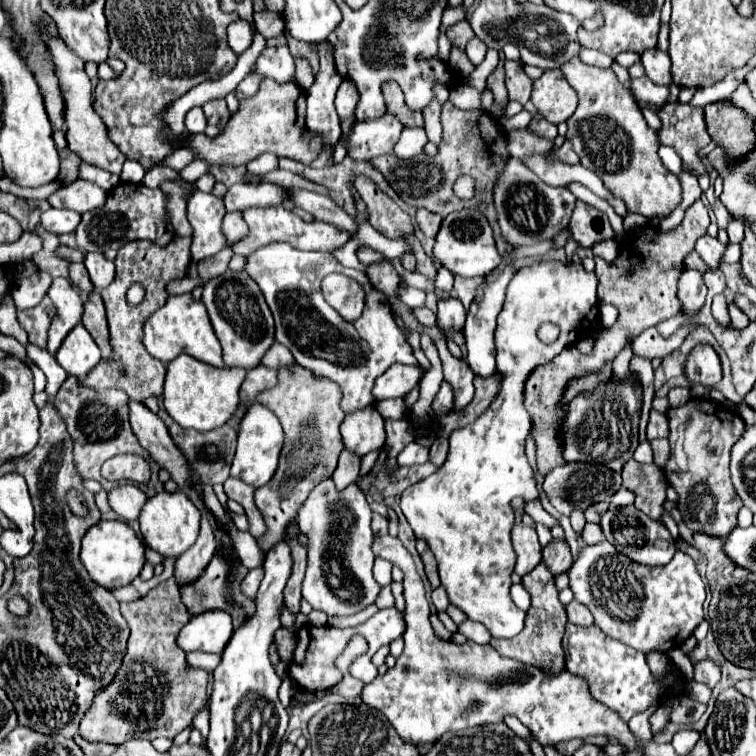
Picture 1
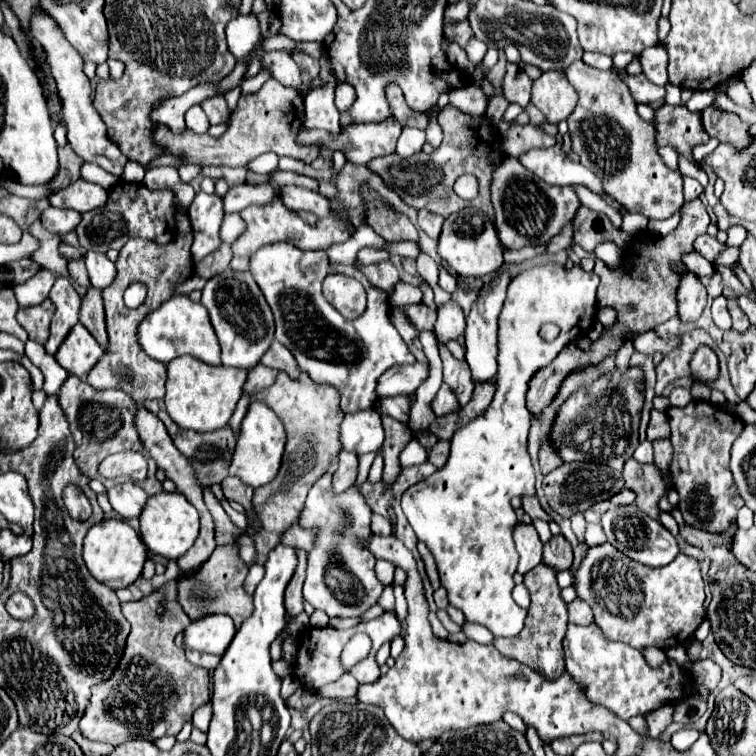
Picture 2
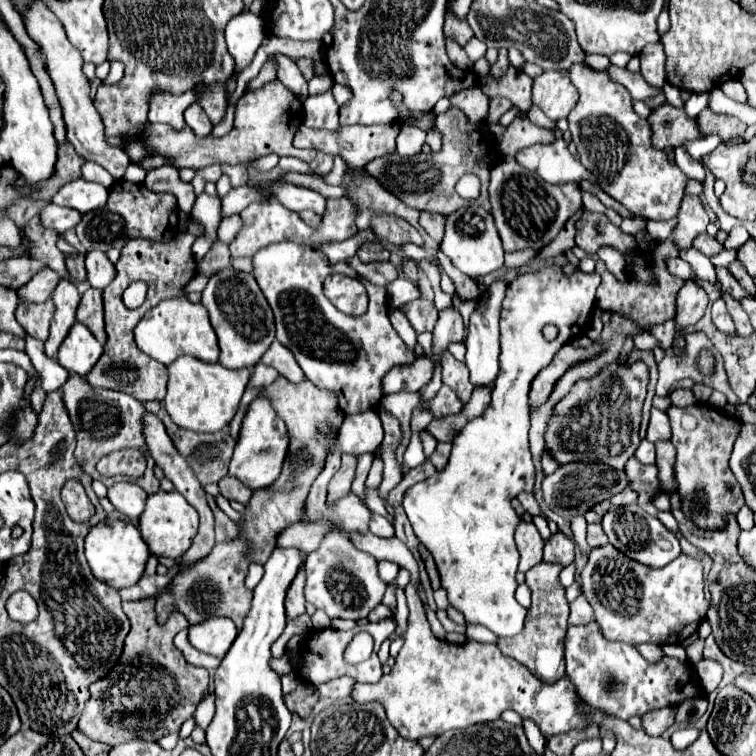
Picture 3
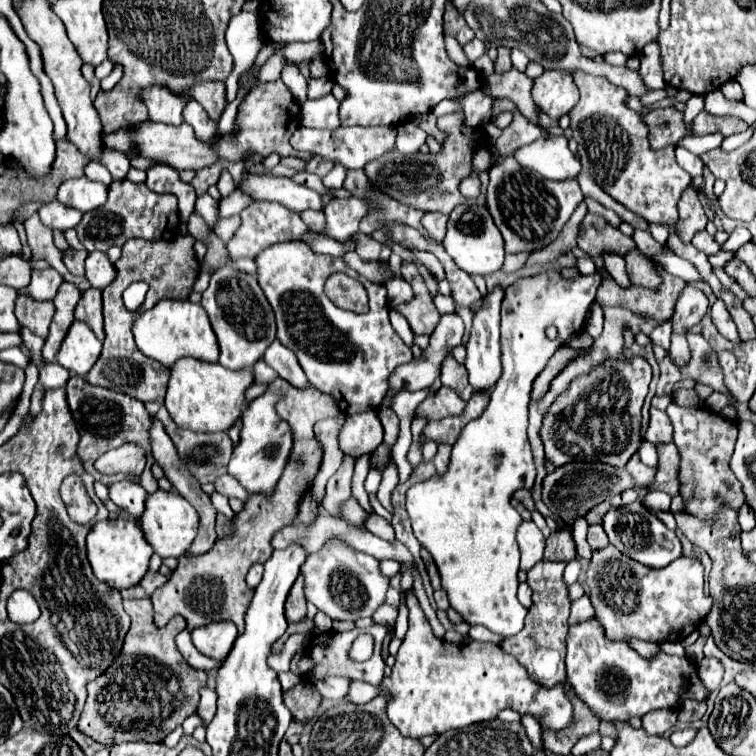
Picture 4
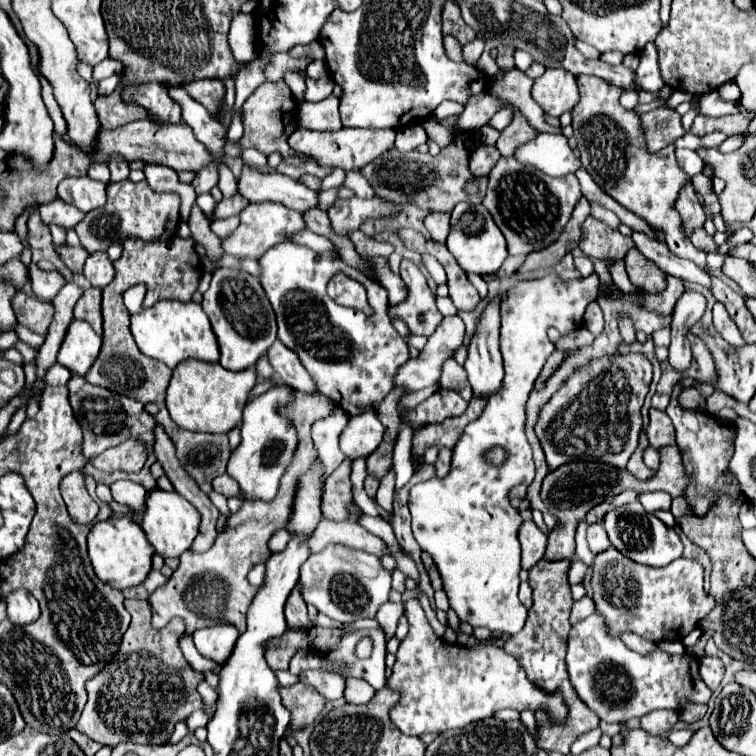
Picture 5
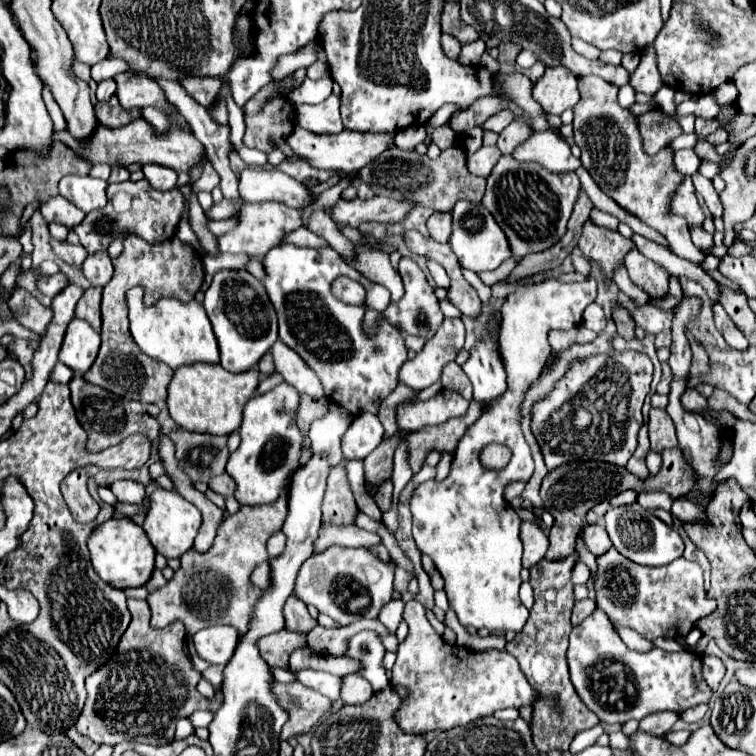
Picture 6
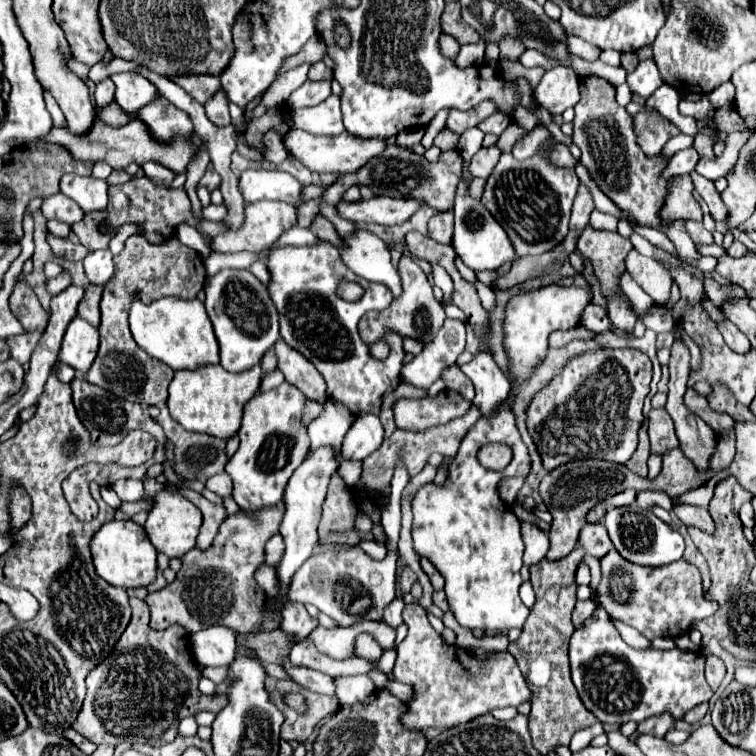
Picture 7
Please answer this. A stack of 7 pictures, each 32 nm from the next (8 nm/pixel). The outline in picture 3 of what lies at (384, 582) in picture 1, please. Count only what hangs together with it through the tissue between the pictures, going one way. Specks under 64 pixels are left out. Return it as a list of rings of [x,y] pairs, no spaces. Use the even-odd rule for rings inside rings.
[[[386,560],[378,562],[378,572],[380,572],[380,578],[382,578],[382,580],[386,580],[386,582],[392,582],[392,580],[396,578],[398,570],[400,570],[400,566],[398,566],[398,564],[394,564],[394,562]]]

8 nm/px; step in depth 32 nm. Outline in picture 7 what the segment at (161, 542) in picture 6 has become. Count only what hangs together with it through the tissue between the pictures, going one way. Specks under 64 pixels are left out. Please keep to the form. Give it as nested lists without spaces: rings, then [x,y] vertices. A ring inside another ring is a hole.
[[[160,490],[154,496],[154,506],[144,524],[154,548],[166,554],[168,558],[182,558],[188,550],[192,550],[196,546],[200,526],[202,526],[202,512],[180,492],[168,492],[168,490]]]

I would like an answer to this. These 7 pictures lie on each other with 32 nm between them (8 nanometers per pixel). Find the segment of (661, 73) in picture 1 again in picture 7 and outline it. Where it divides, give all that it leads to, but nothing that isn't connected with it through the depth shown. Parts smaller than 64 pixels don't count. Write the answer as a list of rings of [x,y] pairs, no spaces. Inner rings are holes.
[[[644,60],[636,66],[634,72],[630,72],[626,76],[626,84],[630,86],[630,90],[642,98],[648,98],[654,94],[654,90],[658,86],[662,86],[662,78],[660,72],[656,68],[654,60]]]

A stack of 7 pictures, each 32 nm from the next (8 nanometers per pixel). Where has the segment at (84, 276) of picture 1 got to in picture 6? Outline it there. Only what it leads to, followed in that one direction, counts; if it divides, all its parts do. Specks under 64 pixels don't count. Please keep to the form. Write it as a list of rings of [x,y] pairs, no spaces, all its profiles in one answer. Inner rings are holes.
[[[50,240],[50,244],[52,244],[52,248],[54,248],[54,254],[58,256],[58,258],[62,258],[62,260],[66,260],[68,264],[82,264],[84,262],[84,258],[88,256],[88,252],[84,252],[84,248],[78,244],[78,246],[74,246],[74,244],[70,244],[70,242],[58,242],[58,240]]]

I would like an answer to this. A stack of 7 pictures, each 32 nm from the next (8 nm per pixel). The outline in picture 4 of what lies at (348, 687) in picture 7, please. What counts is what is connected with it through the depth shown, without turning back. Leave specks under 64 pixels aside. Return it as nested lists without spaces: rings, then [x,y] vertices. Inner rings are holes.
[[[408,592],[406,606],[408,606],[408,614],[410,614],[408,616],[410,628],[396,654],[396,664],[392,666],[392,674],[386,676],[382,686],[378,686],[378,688],[370,686],[368,682],[352,680],[348,696],[346,696],[352,704],[364,704],[364,702],[376,698],[380,694],[380,690],[388,690],[392,694],[392,700],[388,702],[388,718],[404,736],[410,736],[410,738],[422,738],[426,734],[442,734],[452,728],[464,728],[474,722],[492,720],[492,718],[496,718],[496,714],[502,708],[512,708],[520,714],[532,714],[542,724],[542,728],[560,730],[570,724],[572,706],[560,684],[556,688],[544,688],[544,686],[536,684],[528,676],[528,672],[524,672],[524,668],[516,662],[516,658],[506,654],[498,644],[490,644],[490,642],[450,644],[450,642],[436,638],[418,604],[418,598],[412,592]]]

